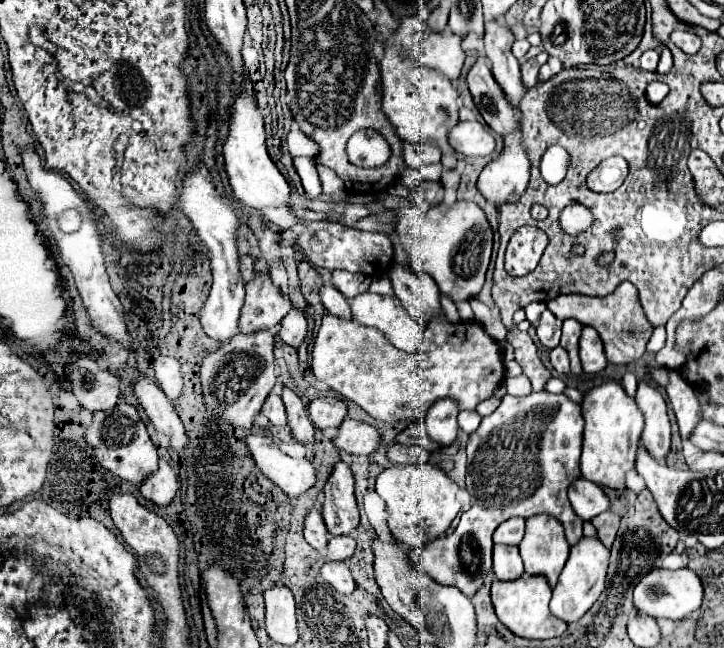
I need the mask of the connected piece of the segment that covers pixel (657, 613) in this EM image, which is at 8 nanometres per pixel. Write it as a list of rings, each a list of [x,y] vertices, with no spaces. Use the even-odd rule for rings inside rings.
[[[653,569],[651,573],[647,573],[639,585],[633,591],[633,603],[635,609],[639,613],[651,615],[655,619],[665,617],[665,619],[683,619],[689,613],[697,611],[701,607],[701,599],[703,599],[703,585],[701,579],[697,577],[695,571],[691,569],[677,569],[677,571],[669,571],[669,569]]]

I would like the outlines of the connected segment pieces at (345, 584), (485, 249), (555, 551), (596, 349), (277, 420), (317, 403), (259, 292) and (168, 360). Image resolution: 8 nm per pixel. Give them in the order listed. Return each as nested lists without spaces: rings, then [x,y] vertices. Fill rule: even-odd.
[[[325,561],[321,567],[321,577],[339,593],[351,593],[355,589],[355,581],[345,561]]]
[[[455,201],[453,205],[431,205],[429,211],[419,211],[415,205],[397,211],[397,227],[401,227],[409,245],[411,267],[417,273],[427,273],[439,285],[439,291],[457,299],[473,299],[485,283],[485,273],[493,249],[493,229],[485,211],[473,201]]]
[[[547,513],[529,517],[519,549],[525,563],[525,573],[545,575],[549,585],[555,587],[557,577],[569,557],[569,543],[561,523]]]
[[[587,325],[583,327],[581,339],[579,339],[579,357],[581,357],[585,373],[599,373],[607,365],[603,343],[593,327],[587,327]]]
[[[271,393],[267,399],[265,399],[265,405],[263,405],[263,415],[269,417],[269,421],[273,425],[287,425],[287,419],[285,419],[285,407],[281,403],[281,397]]]
[[[321,397],[309,403],[309,417],[317,429],[339,427],[347,415],[347,405],[339,397]]]
[[[269,275],[255,277],[245,289],[245,305],[239,317],[239,331],[245,335],[273,329],[291,309],[291,303],[273,285]]]
[[[159,355],[153,363],[155,377],[159,381],[159,387],[167,395],[169,401],[175,401],[183,387],[183,375],[181,375],[181,363],[175,357]]]

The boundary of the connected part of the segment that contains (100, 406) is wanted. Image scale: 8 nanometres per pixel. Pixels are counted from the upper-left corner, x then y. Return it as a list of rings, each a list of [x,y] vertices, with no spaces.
[[[80,357],[75,362],[75,369],[69,375],[72,391],[81,407],[97,413],[109,411],[117,405],[119,399],[119,379],[109,371],[99,369],[91,357]]]

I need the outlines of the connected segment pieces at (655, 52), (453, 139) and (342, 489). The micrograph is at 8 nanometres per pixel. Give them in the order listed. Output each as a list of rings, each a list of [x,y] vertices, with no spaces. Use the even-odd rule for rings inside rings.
[[[649,49],[641,55],[641,69],[645,71],[655,71],[657,69],[657,61],[659,61],[659,49]]]
[[[475,119],[475,121],[459,121],[455,127],[449,129],[449,145],[471,157],[491,155],[495,149],[495,141],[491,133]]]
[[[337,461],[323,489],[323,521],[331,535],[351,533],[359,525],[359,509],[355,503],[355,487],[351,469]]]

